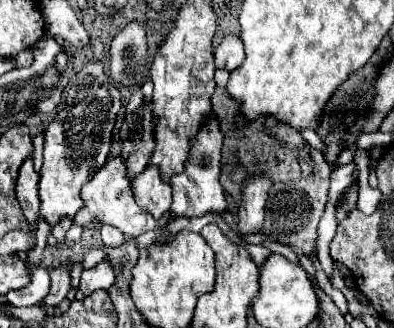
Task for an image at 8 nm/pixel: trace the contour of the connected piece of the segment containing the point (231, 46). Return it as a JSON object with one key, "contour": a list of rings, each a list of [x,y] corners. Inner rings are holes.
{"contour":[[[224,36],[220,46],[216,48],[214,52],[214,62],[216,62],[216,68],[222,68],[222,70],[236,70],[242,62],[244,62],[244,46],[242,46],[242,40],[238,36]]]}

